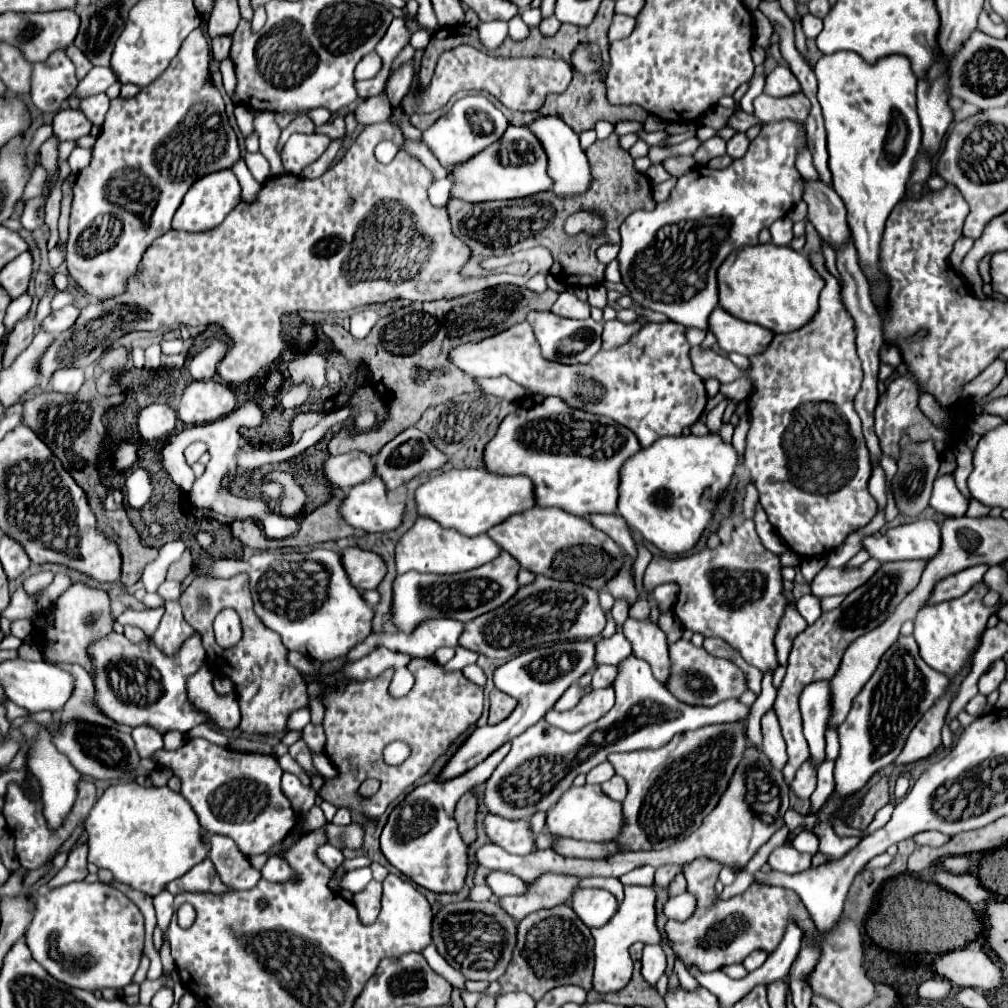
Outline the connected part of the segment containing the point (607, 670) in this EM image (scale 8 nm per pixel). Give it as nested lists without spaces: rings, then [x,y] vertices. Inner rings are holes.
[[[599,666],[595,672],[593,672],[593,688],[607,688],[615,682],[615,676],[617,676],[617,668],[613,666]]]

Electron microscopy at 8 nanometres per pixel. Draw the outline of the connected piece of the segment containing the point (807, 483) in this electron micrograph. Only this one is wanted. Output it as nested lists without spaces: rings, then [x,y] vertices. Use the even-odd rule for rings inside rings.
[[[811,252],[807,258],[809,258],[811,266],[825,278],[825,288],[821,290],[821,296],[819,296],[819,310],[817,310],[817,316],[813,316],[813,320],[809,320],[809,324],[805,324],[805,328],[799,328],[797,332],[789,332],[789,334],[775,334],[773,340],[771,340],[771,344],[769,344],[769,350],[761,352],[761,356],[751,356],[751,358],[749,358],[749,360],[751,360],[751,366],[749,366],[747,372],[739,370],[729,358],[719,356],[719,354],[715,354],[713,350],[701,350],[699,346],[691,348],[691,360],[693,360],[695,372],[697,372],[703,380],[707,380],[707,378],[717,378],[721,384],[733,382],[735,378],[743,378],[743,376],[751,380],[753,390],[751,390],[749,402],[747,402],[747,406],[749,406],[749,416],[751,416],[751,418],[749,418],[749,420],[751,420],[751,428],[749,428],[749,432],[747,432],[747,450],[745,450],[745,462],[743,462],[743,464],[745,464],[747,470],[751,472],[751,478],[753,478],[753,482],[755,482],[755,486],[757,486],[757,490],[759,490],[759,502],[761,502],[761,506],[765,508],[771,526],[773,526],[773,528],[777,530],[777,534],[785,540],[785,544],[787,544],[789,550],[793,550],[793,552],[799,554],[799,556],[827,556],[827,554],[833,552],[837,546],[841,546],[843,540],[845,540],[851,532],[855,532],[855,530],[859,530],[859,528],[863,528],[863,526],[867,526],[867,524],[871,522],[871,518],[877,514],[877,502],[875,502],[875,498],[873,498],[873,496],[869,494],[869,490],[867,490],[867,480],[869,480],[869,476],[871,476],[871,454],[869,454],[869,450],[867,450],[867,446],[865,446],[865,438],[863,438],[863,432],[861,432],[861,420],[859,420],[857,412],[853,410],[853,398],[855,398],[855,394],[859,392],[861,380],[863,380],[861,360],[859,360],[857,350],[855,350],[855,324],[853,324],[853,318],[849,316],[847,308],[843,306],[841,282],[829,272],[829,268],[825,266],[825,258],[823,258],[821,254],[817,254],[817,252]]]

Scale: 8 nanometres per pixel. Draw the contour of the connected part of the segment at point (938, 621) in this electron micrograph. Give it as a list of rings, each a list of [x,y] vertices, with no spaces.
[[[979,582],[961,598],[921,608],[921,612],[915,616],[913,638],[919,644],[921,658],[933,670],[943,672],[947,676],[955,676],[963,668],[963,664],[969,660],[969,656],[977,648],[977,642],[981,640],[981,634],[985,632],[987,618],[999,610],[999,606],[983,604],[983,596],[987,592],[989,592],[989,586],[985,582]]]

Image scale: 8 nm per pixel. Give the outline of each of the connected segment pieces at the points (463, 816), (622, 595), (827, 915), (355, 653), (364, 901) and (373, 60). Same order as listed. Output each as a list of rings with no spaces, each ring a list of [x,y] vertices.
[[[467,792],[459,798],[457,808],[455,808],[455,820],[461,832],[461,838],[471,844],[475,840],[475,812],[477,812],[477,802],[475,794]]]
[[[627,558],[621,572],[617,572],[617,576],[613,576],[613,580],[605,586],[615,600],[625,600],[629,606],[633,606],[635,600],[639,598],[639,592],[635,588],[635,578],[631,574],[631,564],[633,564],[633,558]]]
[[[855,848],[851,852],[847,852],[845,856],[841,856],[841,860],[833,860],[829,864],[823,864],[819,868],[809,868],[799,874],[789,876],[789,874],[781,874],[781,872],[773,872],[773,870],[771,872],[757,870],[753,874],[755,882],[761,882],[765,886],[781,886],[781,888],[789,888],[789,890],[797,892],[817,926],[817,936],[823,936],[837,924],[839,916],[843,914],[843,902],[847,898],[847,890],[849,890],[853,878],[855,878]]]
[[[443,618],[443,620],[423,622],[413,634],[401,634],[401,632],[370,634],[363,644],[355,646],[347,654],[347,660],[355,662],[355,660],[367,656],[377,646],[385,646],[395,652],[405,652],[405,654],[411,654],[417,658],[431,658],[433,652],[441,646],[457,648],[457,640],[459,640],[459,634],[463,632],[463,626],[465,626],[463,622]]]
[[[371,880],[365,890],[353,896],[353,906],[359,910],[359,918],[363,924],[373,924],[381,910],[381,884]]]
[[[371,52],[367,56],[361,58],[361,72],[359,72],[359,80],[365,80],[365,78],[373,78],[377,72],[381,70],[381,58],[377,56],[377,52]]]

